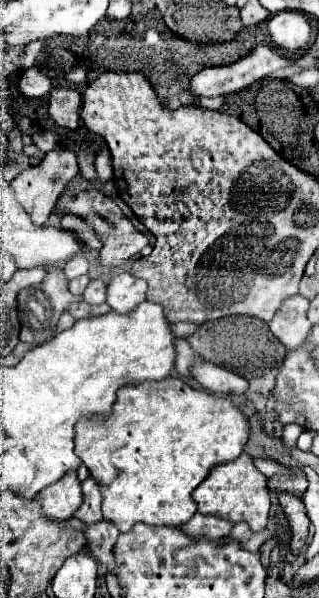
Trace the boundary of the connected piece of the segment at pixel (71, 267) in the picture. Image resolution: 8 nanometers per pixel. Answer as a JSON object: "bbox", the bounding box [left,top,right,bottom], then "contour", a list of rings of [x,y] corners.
{"bbox":[65,255,89,279],"contour":[[[77,255],[75,259],[69,259],[67,263],[65,263],[65,275],[67,275],[67,279],[75,279],[75,277],[79,277],[79,275],[85,275],[87,271],[89,271],[89,261],[85,259],[85,257],[81,257],[81,255]]]}

